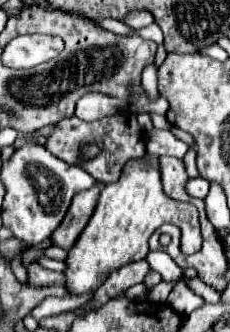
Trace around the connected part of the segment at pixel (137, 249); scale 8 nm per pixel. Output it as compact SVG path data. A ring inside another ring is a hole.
M147 155L139 161L129 161L125 167L123 167L123 173L121 173L121 179L117 183L111 183L111 185L105 185L101 189L101 195L99 195L99 201L97 201L97 207L95 207L95 213L93 217L89 219L89 225L83 229L81 237L77 239L77 243L69 249L67 253L67 259L65 259L65 265L67 269L63 271L65 275L65 287L69 289L71 295L85 295L85 293L91 293L95 291L97 287L101 287L101 283L109 277L111 271L115 269L121 269L123 265L127 263L133 263L133 261L141 261L145 259L145 255L149 253L149 237L151 233L163 225L163 223L173 223L177 225L181 231L183 231L183 253L191 255L195 251L199 251L201 247L201 233L199 233L199 219L197 219L197 209L191 205L191 203L179 203L179 201L173 201L169 199L163 189L161 189L161 179L159 179L159 169L157 169L157 157L153 155Z

